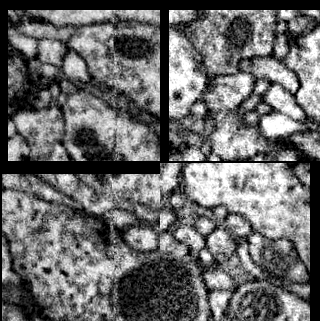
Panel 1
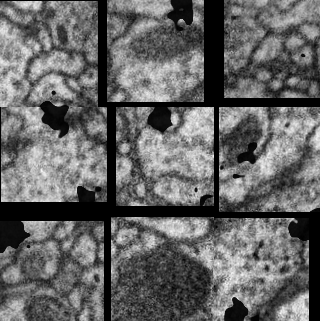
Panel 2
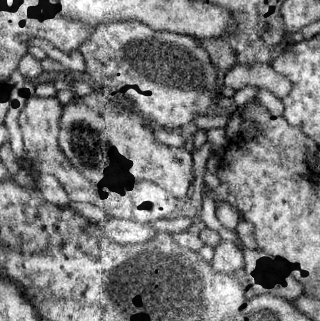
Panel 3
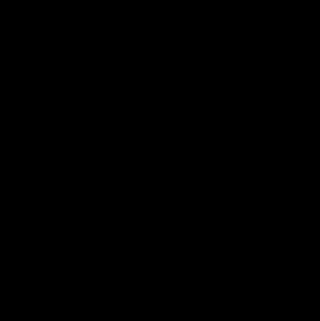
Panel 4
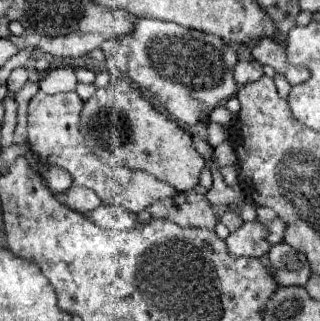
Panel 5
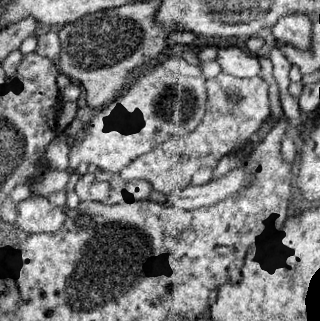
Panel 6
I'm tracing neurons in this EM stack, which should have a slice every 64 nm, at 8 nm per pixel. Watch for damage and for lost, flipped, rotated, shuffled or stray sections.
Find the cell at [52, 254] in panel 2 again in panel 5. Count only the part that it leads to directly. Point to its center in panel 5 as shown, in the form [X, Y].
[289, 268]

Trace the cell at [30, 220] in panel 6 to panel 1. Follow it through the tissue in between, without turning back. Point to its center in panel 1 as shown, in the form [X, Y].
[220, 243]

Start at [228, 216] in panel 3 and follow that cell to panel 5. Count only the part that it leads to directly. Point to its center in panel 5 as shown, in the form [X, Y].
[219, 194]

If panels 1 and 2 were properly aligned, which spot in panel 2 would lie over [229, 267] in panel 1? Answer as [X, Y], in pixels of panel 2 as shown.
[79, 272]

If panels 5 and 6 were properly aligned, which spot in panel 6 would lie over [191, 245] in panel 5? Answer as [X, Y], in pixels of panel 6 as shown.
[99, 223]

